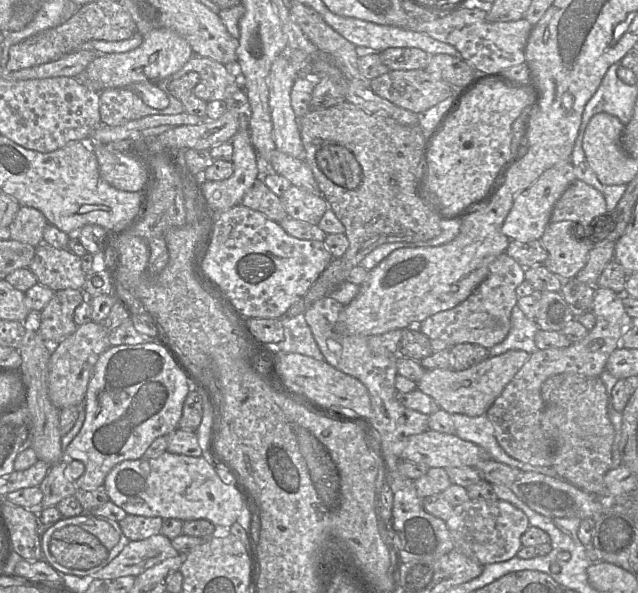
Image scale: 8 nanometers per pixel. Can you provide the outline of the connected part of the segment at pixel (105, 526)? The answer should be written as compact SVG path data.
M83 512L83 514L62 518L49 527L42 526L41 547L43 551L43 559L46 560L55 570L62 574L68 574L69 568L60 565L49 550L49 542L52 534L65 526L77 525L85 531L96 536L101 543L110 551L118 542L119 534L115 529L106 521L104 516L95 516L91 513Z

